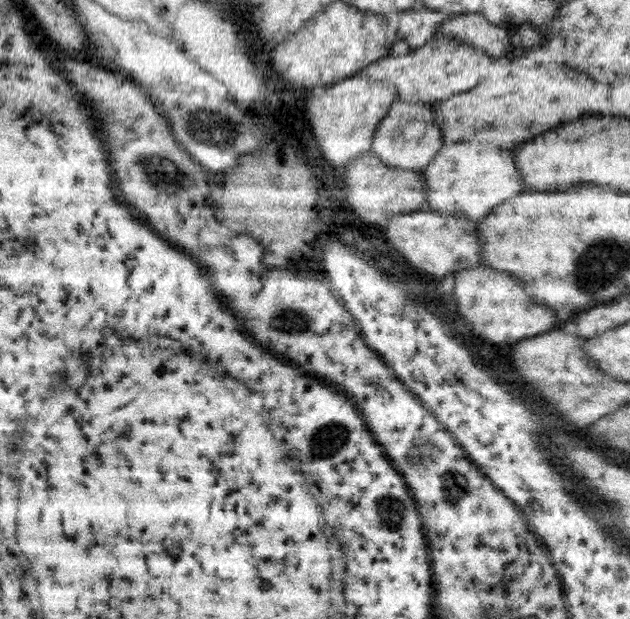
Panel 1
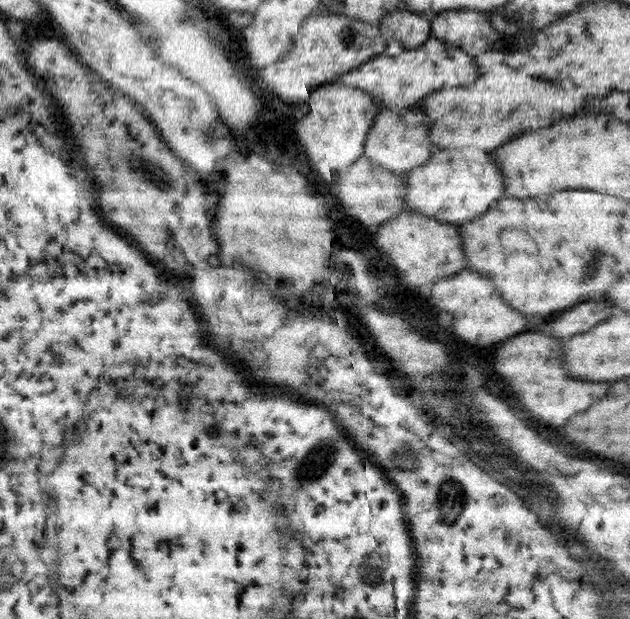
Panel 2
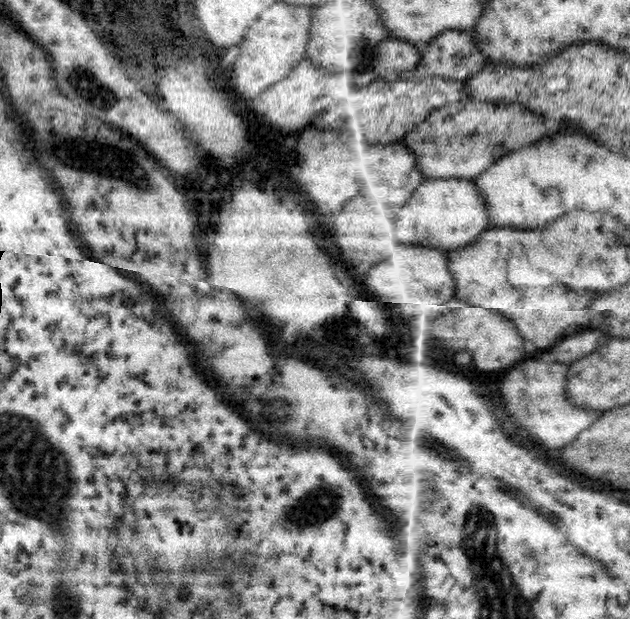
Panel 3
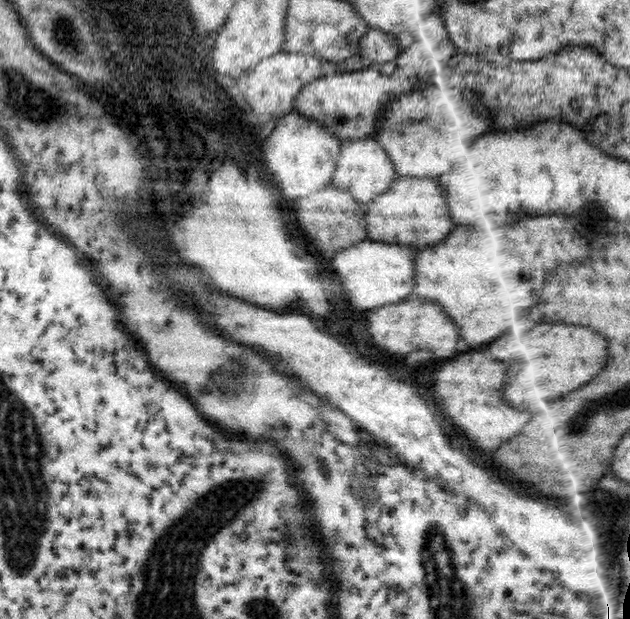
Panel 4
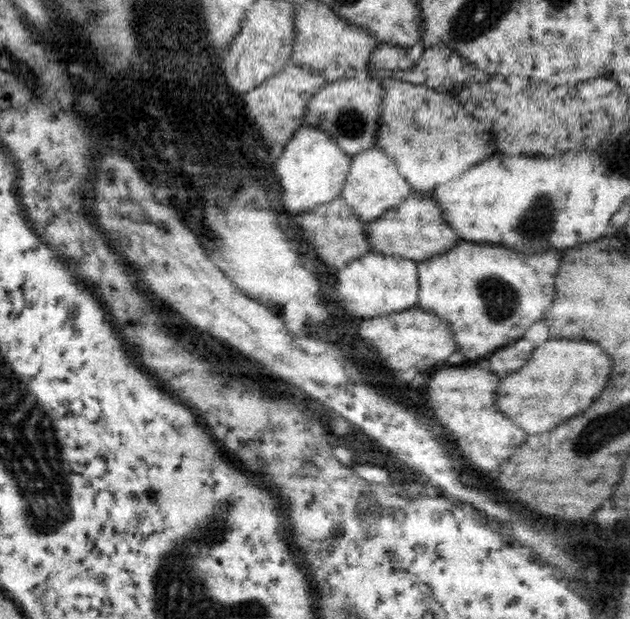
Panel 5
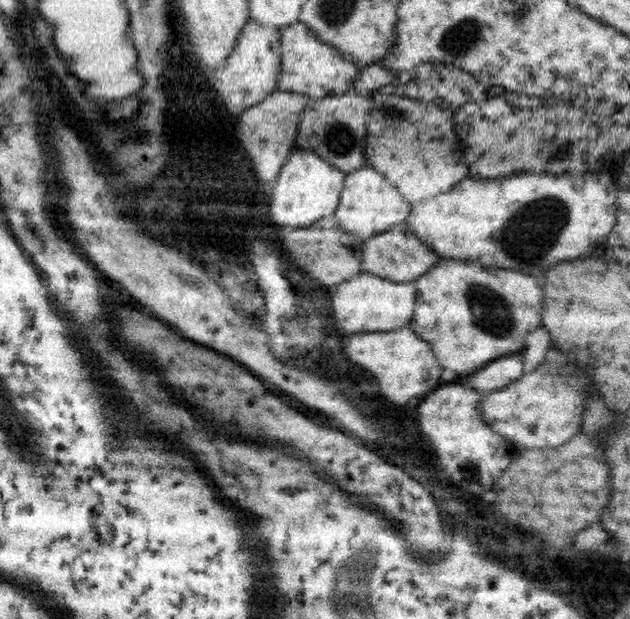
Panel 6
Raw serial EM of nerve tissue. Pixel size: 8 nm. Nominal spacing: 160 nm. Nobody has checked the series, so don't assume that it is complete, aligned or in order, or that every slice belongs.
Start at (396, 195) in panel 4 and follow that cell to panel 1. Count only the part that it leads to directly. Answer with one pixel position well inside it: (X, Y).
(467, 180)

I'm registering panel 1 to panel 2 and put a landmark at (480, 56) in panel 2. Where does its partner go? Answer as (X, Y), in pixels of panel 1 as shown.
(481, 62)

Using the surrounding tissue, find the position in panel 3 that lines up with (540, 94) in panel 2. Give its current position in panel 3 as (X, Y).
(542, 110)

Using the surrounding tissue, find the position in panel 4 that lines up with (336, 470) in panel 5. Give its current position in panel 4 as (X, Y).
(322, 465)

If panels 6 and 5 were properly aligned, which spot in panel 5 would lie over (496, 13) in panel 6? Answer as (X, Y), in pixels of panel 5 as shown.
(495, 1)

